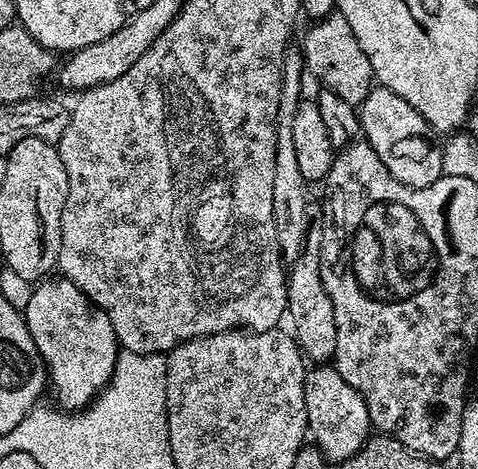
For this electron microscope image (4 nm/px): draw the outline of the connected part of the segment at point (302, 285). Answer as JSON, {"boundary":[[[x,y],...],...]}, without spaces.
{"boundary":[[[310,224],[309,238],[301,250],[299,259],[288,268],[287,310],[288,320],[293,320],[292,336],[295,338],[302,354],[313,363],[332,362],[337,346],[335,335],[335,307],[331,307],[331,295],[327,295],[327,287],[323,287],[321,274],[321,235],[320,224]]]}

